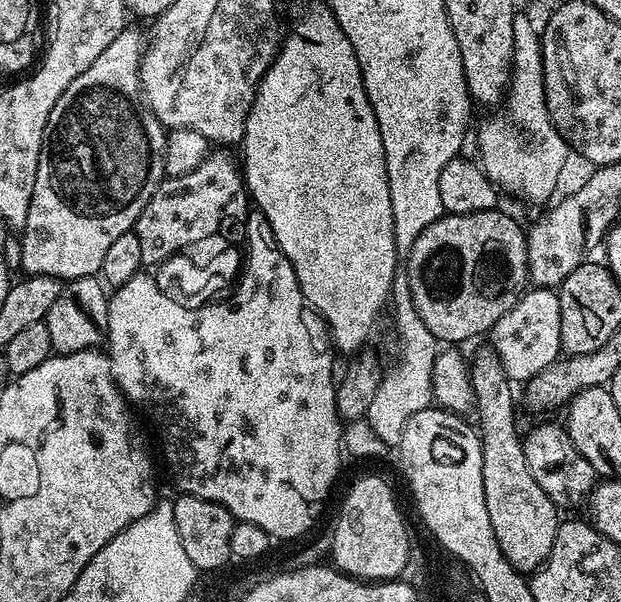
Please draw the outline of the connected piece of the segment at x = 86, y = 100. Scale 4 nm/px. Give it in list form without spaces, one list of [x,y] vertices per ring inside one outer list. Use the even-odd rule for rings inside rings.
[[[125,27],[122,29],[117,35],[117,39],[113,39],[113,43],[109,43],[109,47],[105,47],[105,51],[101,51],[101,55],[97,55],[97,59],[93,59],[91,66],[81,75],[77,75],[77,79],[73,79],[73,83],[69,83],[69,87],[65,87],[61,99],[53,107],[53,111],[49,115],[47,126],[45,127],[45,135],[43,136],[43,150],[37,163],[37,179],[33,187],[33,199],[29,199],[29,215],[25,219],[21,230],[23,246],[19,249],[19,257],[23,260],[22,272],[24,274],[36,273],[37,275],[58,277],[64,283],[76,281],[82,277],[96,276],[99,273],[101,263],[105,263],[105,255],[109,251],[109,246],[120,235],[125,235],[134,230],[136,219],[141,215],[141,211],[145,211],[145,203],[149,203],[153,191],[157,191],[157,187],[165,179],[167,138],[169,133],[165,126],[159,122],[155,113],[145,112],[139,83],[139,68],[141,67],[141,59],[145,48],[145,33],[144,30],[142,33],[139,29],[131,28]]]

